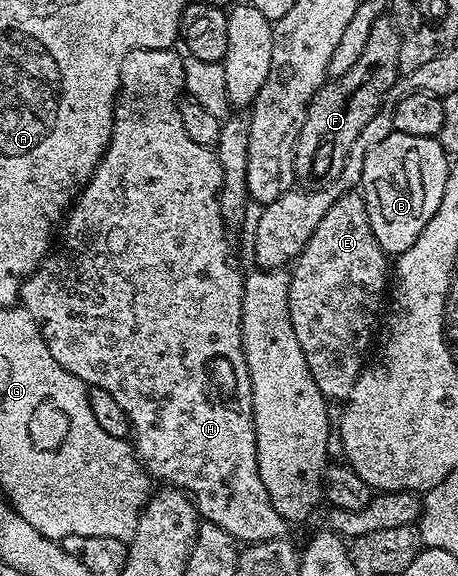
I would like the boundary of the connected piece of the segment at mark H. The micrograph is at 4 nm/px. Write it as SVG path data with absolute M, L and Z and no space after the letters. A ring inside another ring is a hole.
M175 48L130 49L122 59L120 92L116 110L112 112L112 138L108 141L108 149L100 158L88 184L81 188L63 222L64 238L61 239L60 246L58 241L55 248L20 286L19 304L26 311L30 311L30 319L38 323L38 331L46 347L50 347L50 355L54 355L56 362L85 385L107 391L118 403L118 407L126 411L134 452L153 482L160 481L156 483L184 490L192 498L197 513L207 524L222 527L222 531L226 531L237 542L278 541L289 536L290 525L282 515L278 515L278 511L274 511L274 505L270 503L270 495L266 491L266 483L262 483L258 471L256 428L252 422L252 384L244 362L244 350L240 348L240 307L244 273L236 266L236 257L232 254L231 243L228 242L229 226L221 213L223 167L217 154L209 146L194 143L194 139L190 139L190 131L186 131L186 123L180 110L184 93L184 57L176 52ZM219 357L232 364L232 377L236 380L236 398L225 405L215 405L208 394L208 364Z

